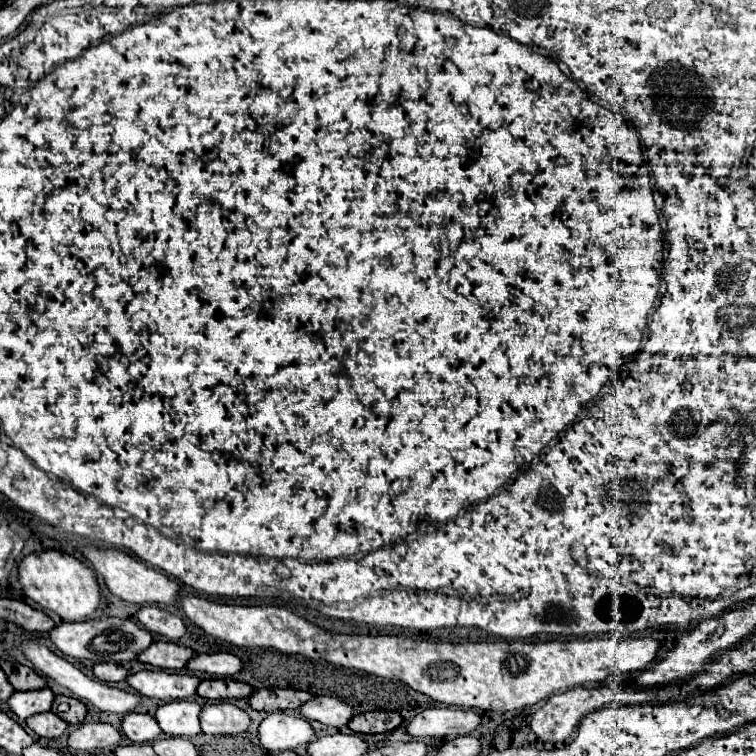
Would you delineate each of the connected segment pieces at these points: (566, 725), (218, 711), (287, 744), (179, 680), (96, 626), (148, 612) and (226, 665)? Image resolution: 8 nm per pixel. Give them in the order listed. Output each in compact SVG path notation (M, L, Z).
M574 687L564 693L552 695L542 709L532 717L532 731L538 739L560 743L566 741L582 721L584 713L592 713L598 707L610 703L610 691Z
M226 701L206 703L200 713L202 733L208 735L238 735L244 733L248 725L250 725L248 713Z
M270 713L258 727L260 745L272 753L290 751L298 745L306 745L314 739L314 729L308 721L290 713Z
M138 671L126 677L126 683L144 697L172 701L188 699L196 693L200 683L198 677L190 673L170 673L170 671Z
M100 617L100 619L80 621L80 623L62 623L50 629L50 639L56 645L56 649L60 649L64 655L70 655L74 659L90 659L94 663L132 661L140 651L144 651L154 641L146 629L138 627L128 619L118 619L118 617Z
M142 607L138 611L138 619L150 633L158 633L168 639L180 639L186 633L184 621L160 607Z
M202 653L192 657L186 663L186 669L190 671L202 671L216 677L230 677L242 669L242 661L232 653Z

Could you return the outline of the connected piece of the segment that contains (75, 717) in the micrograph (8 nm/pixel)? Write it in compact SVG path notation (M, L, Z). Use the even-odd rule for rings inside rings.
M56 695L54 705L52 705L52 711L54 711L54 713L56 713L56 707L58 707L60 703L68 703L68 705L70 705L70 709L68 709L66 713L58 713L68 725L80 725L80 723L84 721L84 717L86 717L86 705L84 705L82 701L72 699L72 697L64 697L64 695Z

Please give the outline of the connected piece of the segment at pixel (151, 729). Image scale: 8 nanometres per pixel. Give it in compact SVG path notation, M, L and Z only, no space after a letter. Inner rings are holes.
M128 713L122 719L122 733L132 743L148 743L162 735L162 729L158 727L156 719L152 715L142 713Z

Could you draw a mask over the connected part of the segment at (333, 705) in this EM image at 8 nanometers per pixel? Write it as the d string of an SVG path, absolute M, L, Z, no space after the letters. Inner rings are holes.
M318 695L306 701L298 711L304 719L314 719L332 727L344 727L354 717L354 709L350 705L342 703L336 697L326 697L326 695Z

